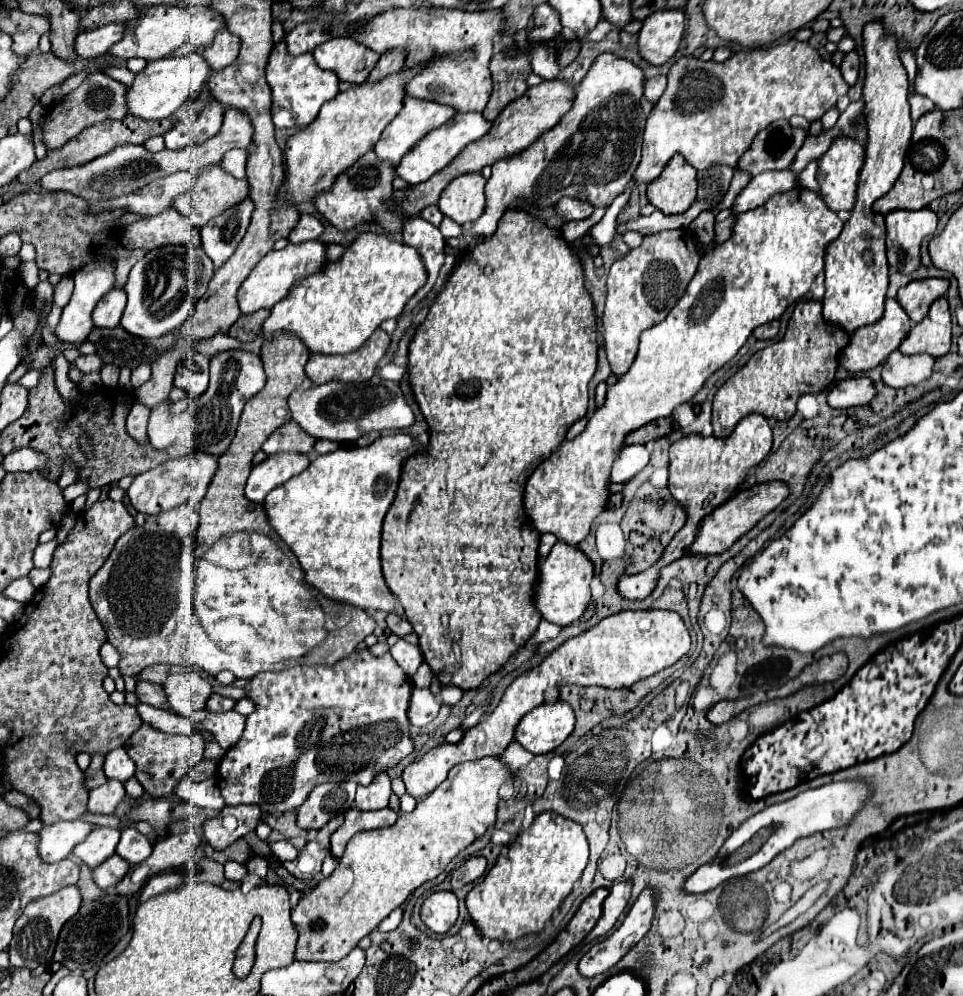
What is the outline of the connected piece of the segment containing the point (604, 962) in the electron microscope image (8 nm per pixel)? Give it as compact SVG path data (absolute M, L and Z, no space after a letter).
M645 889L635 901L623 923L605 939L595 943L579 961L579 973L587 979L609 971L651 927L655 911L655 897Z

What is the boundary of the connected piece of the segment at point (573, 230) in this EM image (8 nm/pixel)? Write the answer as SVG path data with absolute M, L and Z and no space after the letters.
M596 208L593 211L593 215L587 217L587 219L583 219L583 221L569 221L569 223L563 223L563 225L561 225L561 229L563 229L563 237L565 237L567 241L575 241L575 239L583 237L585 231L587 231L589 227L593 227L595 223L598 223L605 212L606 210L603 208Z

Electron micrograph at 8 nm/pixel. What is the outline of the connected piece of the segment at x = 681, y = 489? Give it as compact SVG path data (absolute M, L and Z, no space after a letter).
M751 413L751 415L743 417L737 423L737 427L733 429L733 433L725 439L719 439L713 435L705 437L699 433L691 433L691 435L677 439L669 447L669 491L671 491L673 499L677 499L685 507L689 521L671 539L671 543L665 547L665 551L657 563L653 563L649 569L641 571L639 575L619 579L617 589L625 599L639 601L639 599L645 599L651 595L651 591L655 589L655 585L659 581L661 569L667 567L669 563L677 561L679 557L683 557L683 549L687 545L691 545L691 541L695 539L701 517L711 513L717 505L721 505L723 501L727 501L733 495L737 485L743 483L747 471L751 467L755 467L757 463L761 463L763 457L771 451L771 441L773 441L771 439L771 427L769 427L767 419L763 415Z

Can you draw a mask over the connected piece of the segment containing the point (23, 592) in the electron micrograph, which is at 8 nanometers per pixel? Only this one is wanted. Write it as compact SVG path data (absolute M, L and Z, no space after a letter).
M21 577L21 579L15 579L5 591L3 591L9 599L17 599L21 603L29 603L33 593L35 593L35 587L31 585L29 577Z

